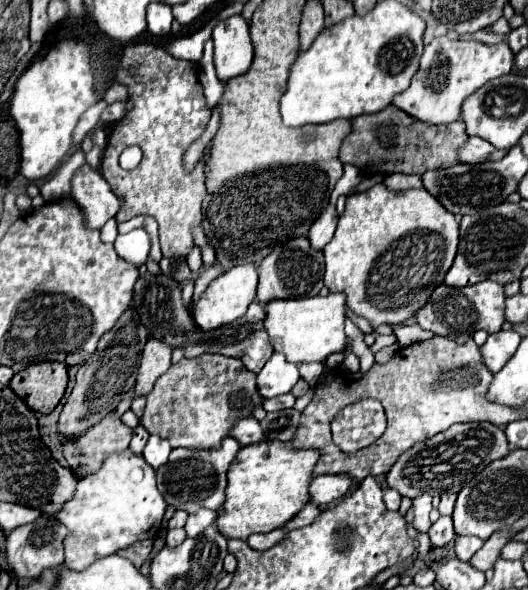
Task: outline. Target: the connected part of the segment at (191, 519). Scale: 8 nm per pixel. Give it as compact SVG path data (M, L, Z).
M200 509L200 511L192 513L192 515L188 515L188 521L186 521L186 525L184 525L188 537L202 535L206 527L210 527L210 525L216 523L216 515L218 515L218 513L212 511L212 509Z

